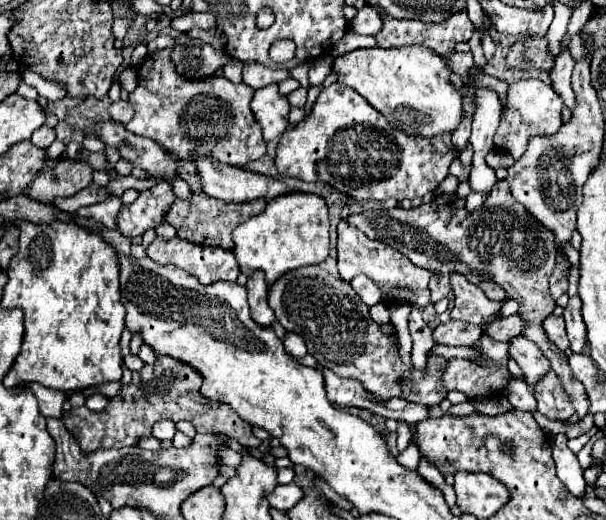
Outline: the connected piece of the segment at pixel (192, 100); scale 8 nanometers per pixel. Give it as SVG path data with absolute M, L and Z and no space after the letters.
M171 48L147 56L137 68L137 82L137 88L129 94L129 102L135 108L133 120L125 124L129 132L159 140L161 146L185 162L193 162L195 156L209 156L223 164L239 166L265 154L259 124L249 108L253 88L247 84L233 84L217 74L215 78L201 78L201 82L179 78L175 66L171 66Z

